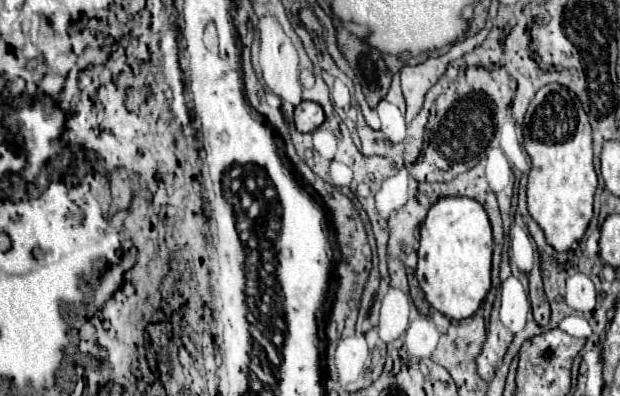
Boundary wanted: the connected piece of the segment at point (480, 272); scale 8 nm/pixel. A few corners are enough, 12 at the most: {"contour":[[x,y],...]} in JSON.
{"contour":[[440,198],[416,276],[452,320],[490,290],[492,228],[476,200]]}

